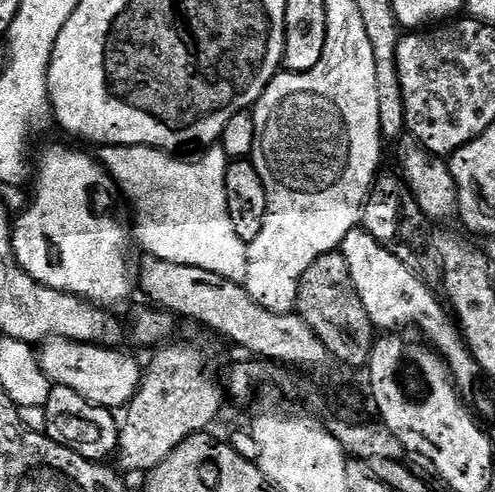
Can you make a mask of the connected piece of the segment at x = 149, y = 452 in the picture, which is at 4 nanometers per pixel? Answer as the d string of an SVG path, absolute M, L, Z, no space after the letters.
M164 344L155 351L143 371L140 389L126 407L128 415L122 418L120 445L116 448L115 461L120 461L121 471L136 474L139 470L151 472L182 440L191 434L202 434L220 414L226 403L218 370L212 367L208 354L196 346Z

